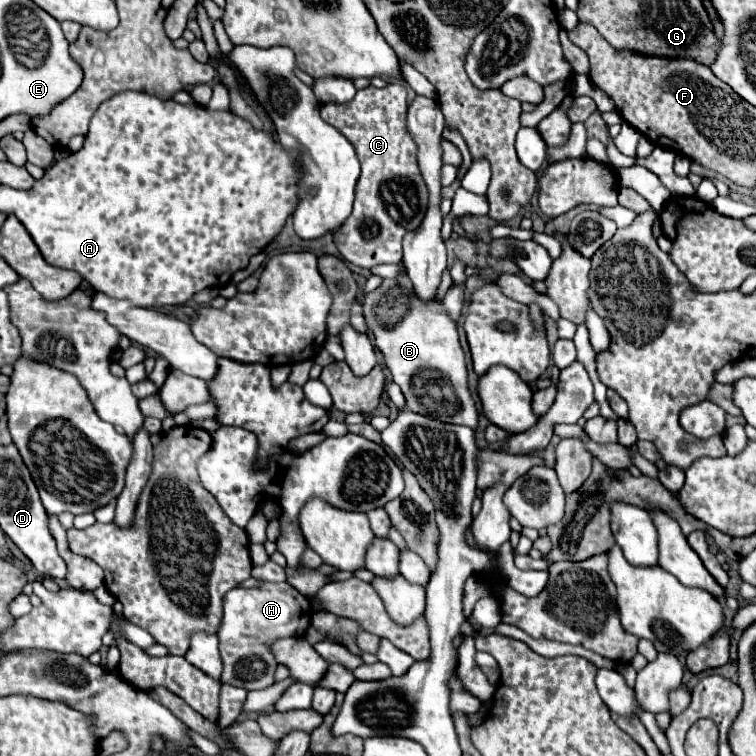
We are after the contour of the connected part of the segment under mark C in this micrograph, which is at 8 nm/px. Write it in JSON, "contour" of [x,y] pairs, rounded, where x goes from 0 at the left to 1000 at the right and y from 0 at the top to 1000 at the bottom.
{"contour":[[[526,107],[513,110],[505,118],[497,118],[492,112],[476,118],[460,139],[423,142],[426,157],[455,176],[455,181],[468,192],[474,213],[479,218],[479,231],[471,242],[468,276],[442,308],[442,321],[458,345],[481,356],[492,356],[505,348],[532,348],[532,313],[553,303],[566,276],[566,250],[553,224],[553,192],[548,192],[548,184],[542,181],[542,176],[537,176],[537,144],[537,118]]]}

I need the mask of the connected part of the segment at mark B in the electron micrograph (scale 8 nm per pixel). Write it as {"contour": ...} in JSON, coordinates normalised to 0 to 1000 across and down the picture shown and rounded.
{"contour":[[[537,361],[532,369],[526,369],[526,377],[511,377],[511,372],[505,372],[505,377],[497,385],[484,390],[479,403],[481,403],[484,430],[495,440],[495,456],[508,467],[508,472],[511,472],[508,483],[511,483],[511,488],[516,488],[521,507],[532,515],[532,520],[537,525],[537,538],[548,546],[566,549],[566,552],[574,552],[587,560],[601,560],[601,562],[606,560],[606,562],[630,567],[632,565],[632,541],[630,541],[630,533],[619,515],[619,488],[616,488],[614,464],[608,459],[603,430],[593,419],[587,403],[582,403],[577,398],[558,401],[545,388],[545,374],[537,366]]]}

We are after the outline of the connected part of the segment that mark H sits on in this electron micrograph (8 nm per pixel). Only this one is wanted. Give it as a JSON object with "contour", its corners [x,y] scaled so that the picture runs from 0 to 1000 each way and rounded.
{"contour":[[[349,771],[347,776],[320,779],[312,776],[296,790],[296,819],[288,835],[291,866],[296,874],[294,903],[323,909],[323,911],[349,911],[362,903],[362,890],[368,877],[357,864],[357,853],[378,843],[402,843],[410,829],[413,800],[410,792],[394,784],[378,771]]]}

